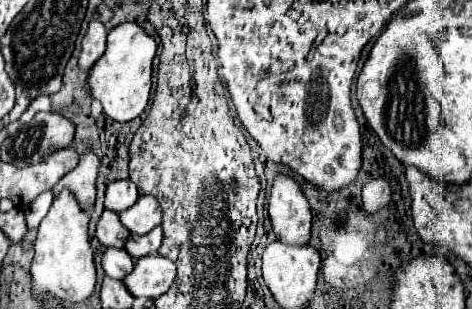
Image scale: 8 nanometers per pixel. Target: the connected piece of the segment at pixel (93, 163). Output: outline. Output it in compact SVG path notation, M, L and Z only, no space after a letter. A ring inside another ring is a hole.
M94 150L80 154L78 166L74 170L70 170L66 176L62 176L60 182L52 188L54 196L58 196L62 188L68 188L74 194L80 208L90 212L94 208L94 200L96 200L98 170L100 170L100 158Z

